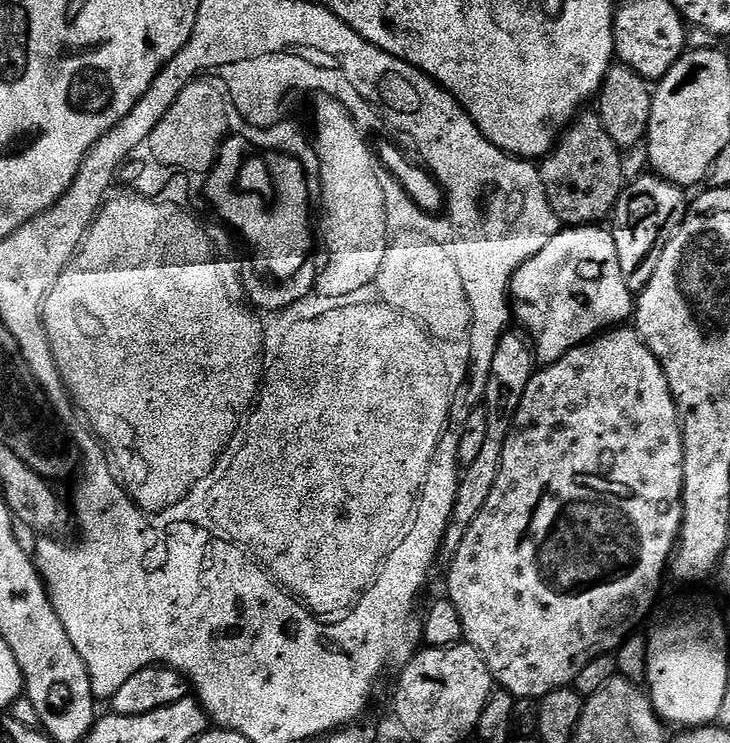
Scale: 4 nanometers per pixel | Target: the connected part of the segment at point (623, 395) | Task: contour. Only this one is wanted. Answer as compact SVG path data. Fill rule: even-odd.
M617 326L607 329L603 334L597 334L585 344L580 344L574 350L570 350L558 362L545 364L539 370L533 371L530 382L522 394L522 402L518 406L518 414L514 414L514 422L510 434L506 438L506 446L502 450L502 462L498 466L498 479L494 482L494 490L490 494L490 499L482 510L478 510L478 518L474 518L470 530L466 530L466 538L462 538L462 546L458 546L458 554L447 565L448 568L448 592L447 599L454 602L454 607L458 610L458 615L462 618L464 627L464 640L475 646L484 655L484 661L488 663L488 669L493 681L503 691L509 692L517 700L539 701L548 696L551 692L557 692L560 688L567 688L575 685L578 674L586 662L593 660L595 656L615 653L616 649L637 631L636 623L647 614L652 608L652 603L656 600L656 595L660 592L660 583L670 568L670 561L673 552L676 551L676 542L680 539L680 527L684 517L684 504L680 501L680 495L684 492L684 435L680 429L680 415L676 409L674 398L670 394L670 386L666 382L666 374L654 358L654 354L646 346L646 342L636 333L635 327Z

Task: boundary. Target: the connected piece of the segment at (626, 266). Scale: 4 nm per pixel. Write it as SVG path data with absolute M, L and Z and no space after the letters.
M641 174L625 187L618 198L616 209L610 217L610 231L618 250L622 278L626 278L626 286L632 293L639 294L646 282L650 282L666 242L676 233L688 213L690 200L684 196L687 196L685 189L663 180L661 176Z

